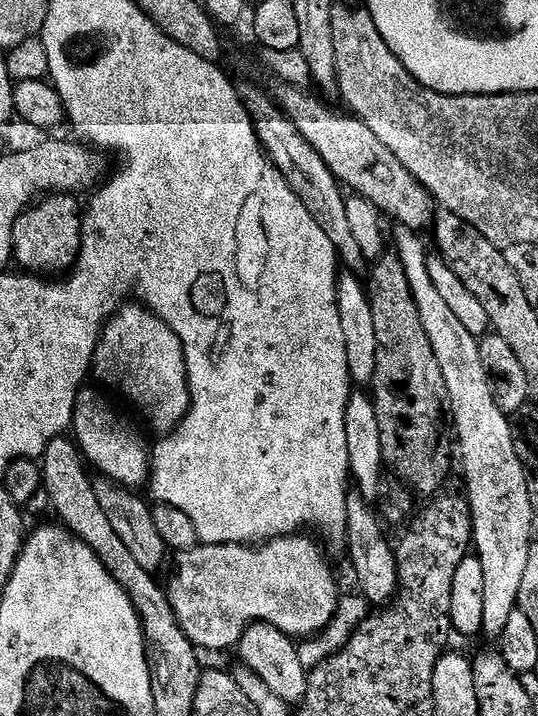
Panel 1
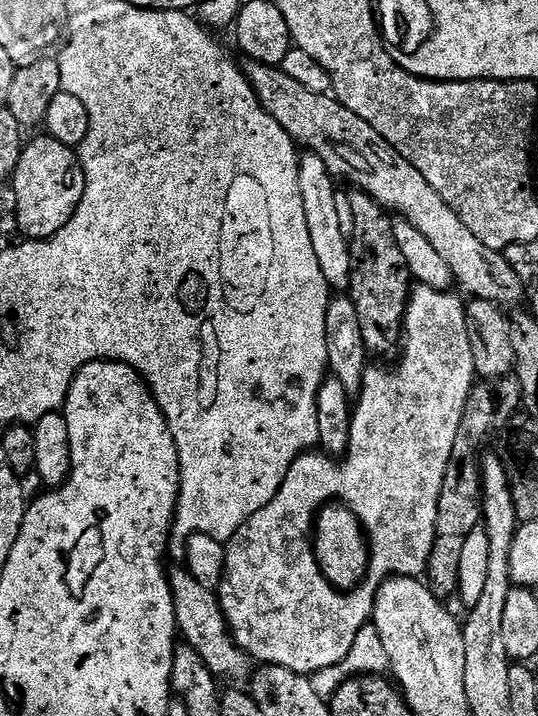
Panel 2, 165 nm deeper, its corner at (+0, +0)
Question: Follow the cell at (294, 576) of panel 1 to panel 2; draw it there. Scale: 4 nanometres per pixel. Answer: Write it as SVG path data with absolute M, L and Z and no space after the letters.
M425 284L413 287L412 296L408 300L408 313L404 315L404 335L402 337L402 352L404 348L404 357L400 360L400 365L397 368L375 368L375 366L369 366L364 370L364 385L360 387L358 393L358 399L355 401L354 411L352 414L352 425L350 426L350 442L346 449L346 455L344 461L339 464L336 459L328 454L320 454L324 456L312 456L316 454L305 454L290 466L290 470L286 474L286 478L282 482L279 494L273 498L266 506L262 506L262 510L258 510L258 514L254 514L247 522L238 529L238 531L226 541L226 547L224 553L226 554L226 562L224 563L224 576L220 579L220 586L218 589L218 599L222 610L224 611L224 617L228 623L229 629L232 634L232 639L235 640L236 645L241 648L253 661L259 662L261 665L273 664L274 666L282 666L286 670L294 670L298 674L303 676L311 677L312 673L318 670L326 670L326 666L334 666L334 662L342 662L342 658L346 658L346 654L350 651L350 646L354 646L354 638L358 638L358 630L362 630L362 626L366 626L370 623L372 618L372 611L374 610L374 602L376 601L376 590L377 585L371 584L368 581L368 576L376 576L380 572L379 579L381 581L389 580L391 576L415 576L417 578L423 577L428 570L428 563L432 557L432 551L434 550L434 538L436 537L436 527L438 526L438 498L440 497L440 491L442 490L442 478L446 474L446 466L450 462L450 454L454 450L454 446L461 439L462 436L462 425L464 423L464 414L470 404L470 397L474 391L474 377L476 376L476 363L474 362L474 354L470 350L470 334L468 333L468 327L466 326L466 314L464 313L465 301L459 300L455 296L455 291L452 290L441 290L438 288L431 288Z

